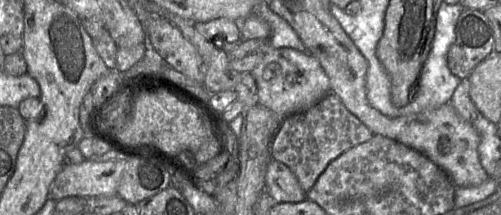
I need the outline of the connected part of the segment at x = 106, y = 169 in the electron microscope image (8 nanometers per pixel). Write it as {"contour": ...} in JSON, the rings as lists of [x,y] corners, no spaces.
{"contour":[[[84,159],[80,164],[63,165],[50,188],[49,198],[112,196],[127,166],[127,159],[96,162]]]}

